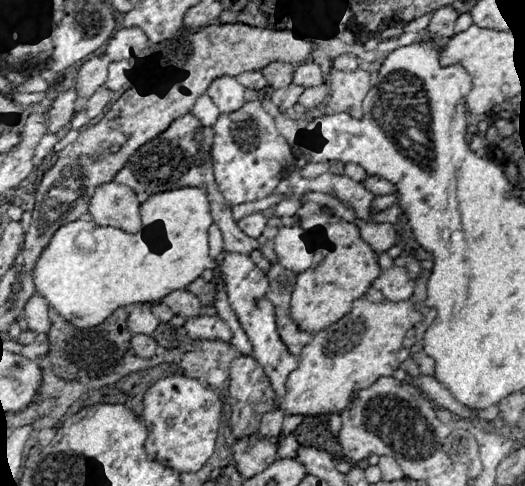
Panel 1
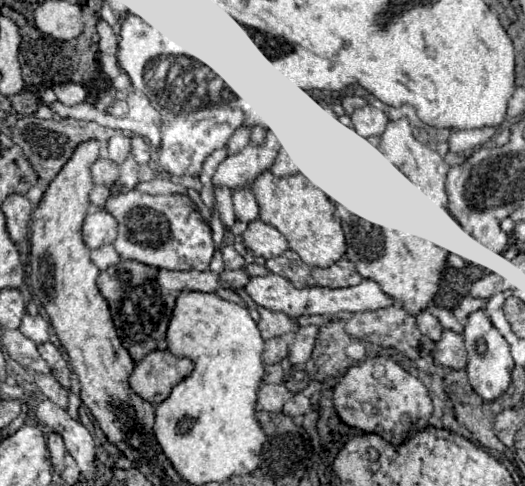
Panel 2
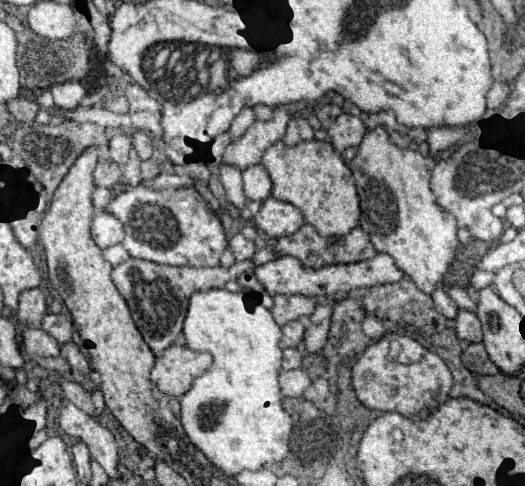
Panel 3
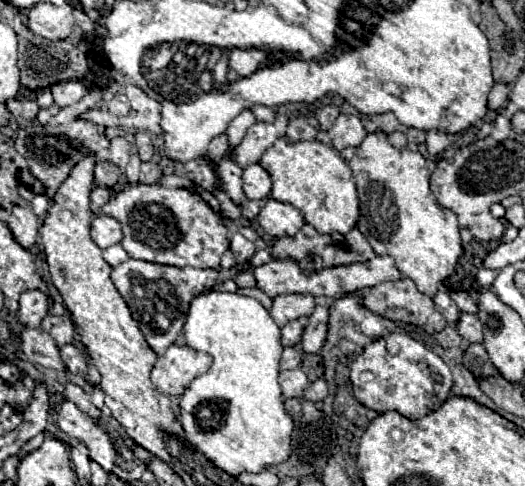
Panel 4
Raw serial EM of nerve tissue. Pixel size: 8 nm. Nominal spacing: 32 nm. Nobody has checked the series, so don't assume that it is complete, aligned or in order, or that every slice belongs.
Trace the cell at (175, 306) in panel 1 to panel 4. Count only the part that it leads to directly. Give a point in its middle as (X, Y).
(291, 333)

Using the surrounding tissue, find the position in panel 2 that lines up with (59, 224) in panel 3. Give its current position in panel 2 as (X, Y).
(52, 219)

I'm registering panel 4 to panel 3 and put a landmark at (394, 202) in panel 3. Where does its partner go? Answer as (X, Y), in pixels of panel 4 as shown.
(394, 202)

